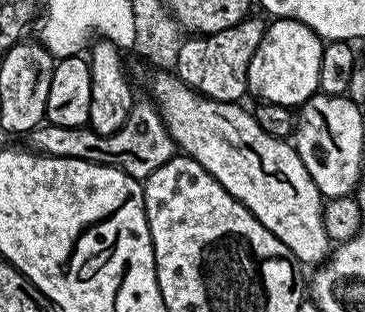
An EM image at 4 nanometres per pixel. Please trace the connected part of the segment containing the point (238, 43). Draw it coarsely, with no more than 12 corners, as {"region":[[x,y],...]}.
{"region":[[267,23],[187,37],[172,70],[221,102],[247,97],[248,64]]}

